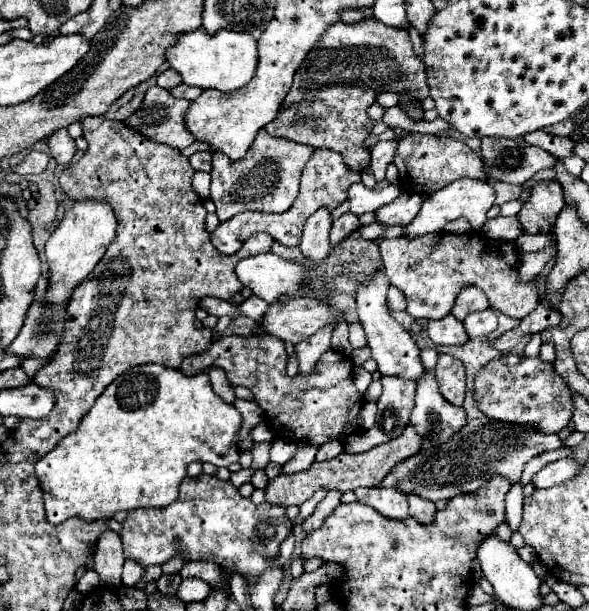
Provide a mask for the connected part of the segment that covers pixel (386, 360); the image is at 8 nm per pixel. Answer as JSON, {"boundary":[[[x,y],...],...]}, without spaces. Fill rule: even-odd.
{"boundary":[[[380,268],[378,272],[374,272],[372,276],[368,276],[368,280],[358,282],[356,286],[356,308],[358,308],[358,316],[360,316],[360,324],[366,330],[366,338],[368,338],[368,346],[372,350],[372,358],[378,362],[378,372],[384,376],[402,376],[402,378],[410,378],[410,380],[418,380],[418,376],[424,372],[424,366],[418,358],[420,350],[414,344],[412,336],[402,328],[402,324],[398,324],[386,306],[386,294],[388,294],[390,282],[386,278],[384,268]]]}

